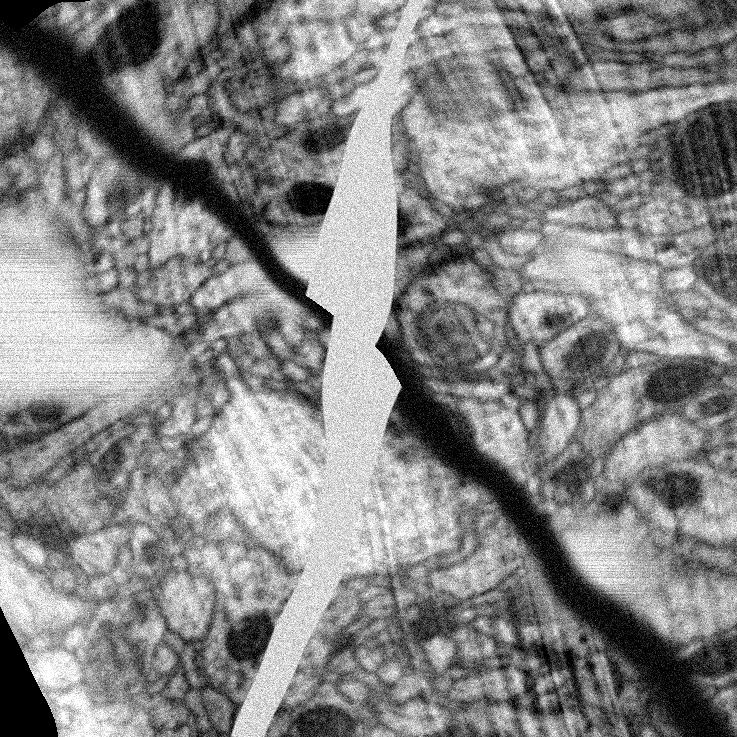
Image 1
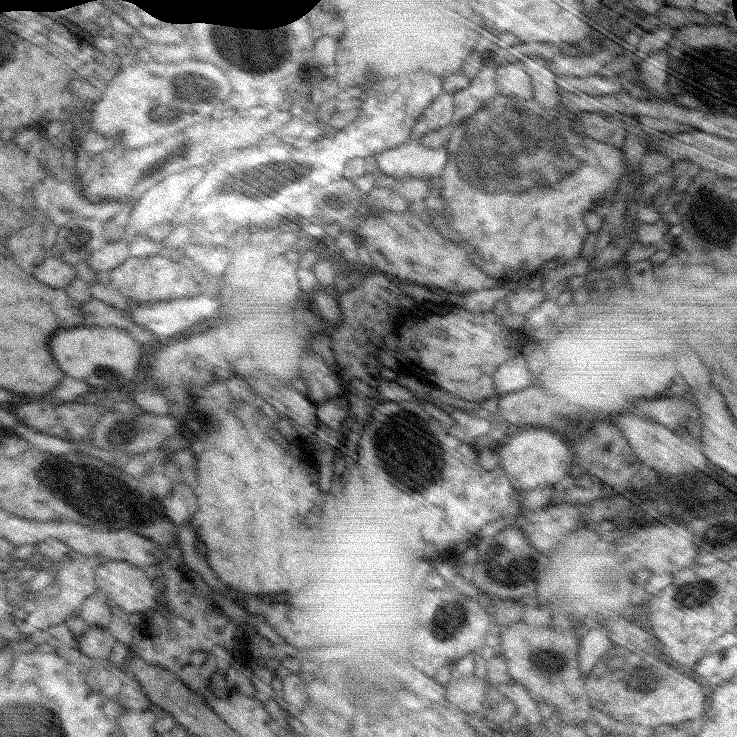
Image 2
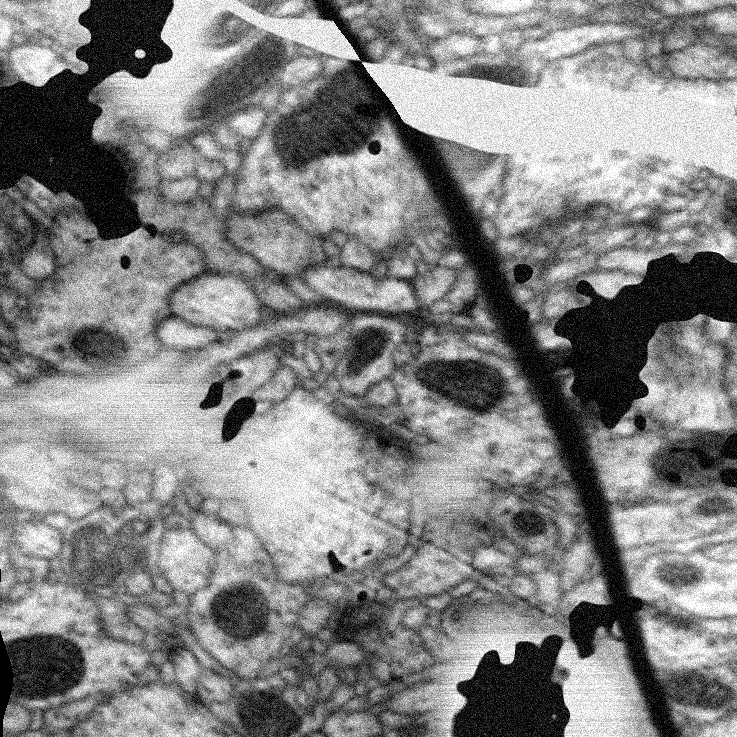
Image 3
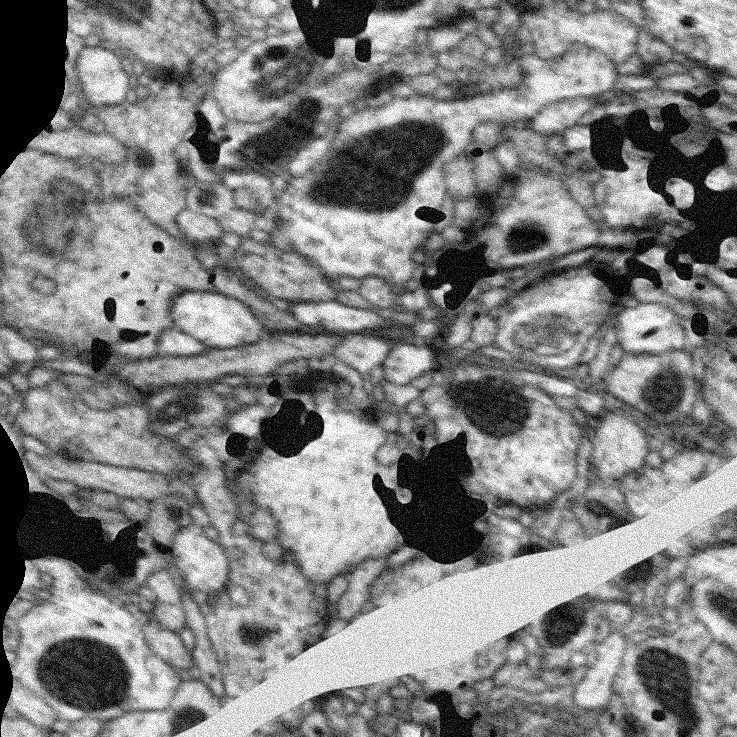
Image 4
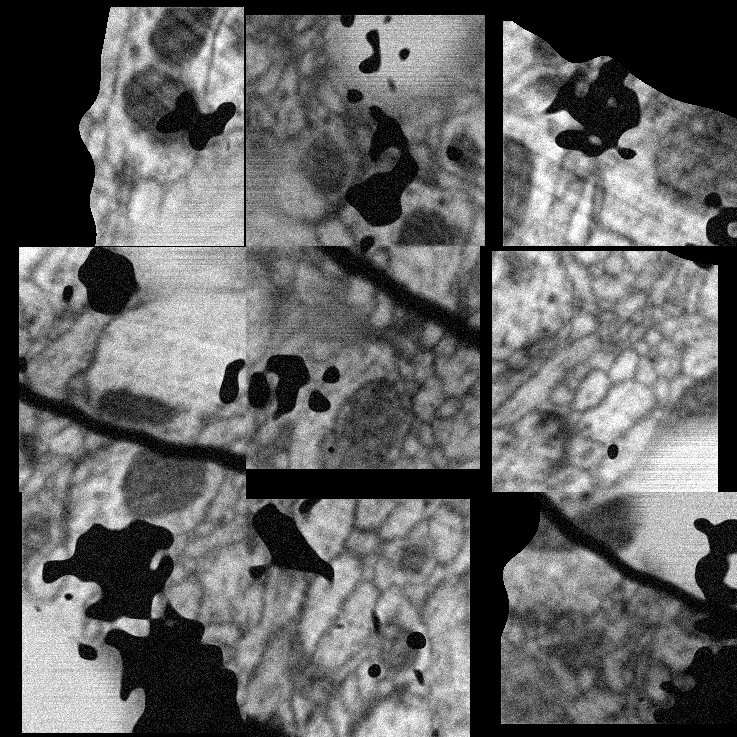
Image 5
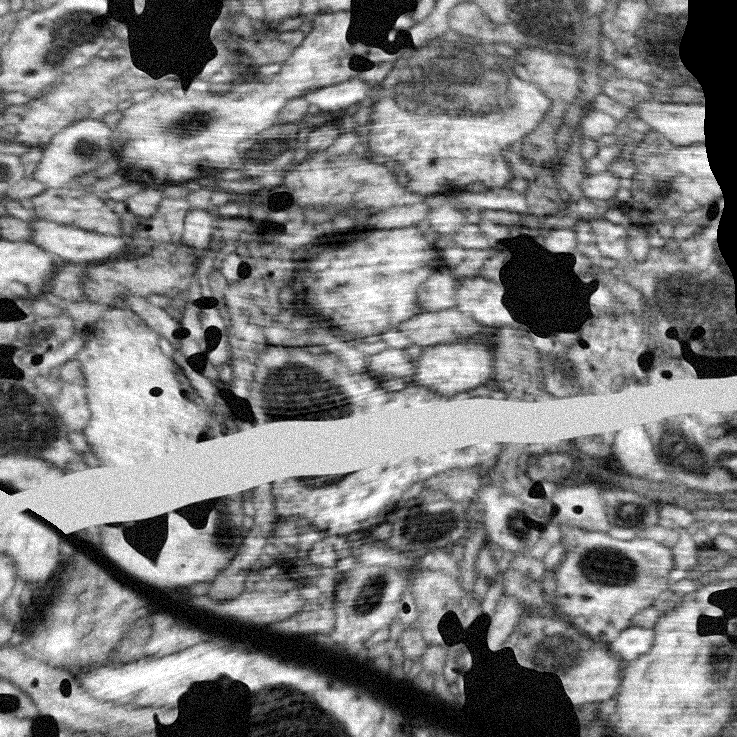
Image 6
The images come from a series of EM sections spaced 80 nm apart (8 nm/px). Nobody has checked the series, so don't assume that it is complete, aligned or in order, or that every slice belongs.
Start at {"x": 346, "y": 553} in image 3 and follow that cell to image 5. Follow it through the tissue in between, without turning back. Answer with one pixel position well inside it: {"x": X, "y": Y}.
{"x": 169, "y": 365}

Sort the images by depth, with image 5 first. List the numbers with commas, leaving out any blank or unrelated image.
5, 6, 2, 4, 1, 3

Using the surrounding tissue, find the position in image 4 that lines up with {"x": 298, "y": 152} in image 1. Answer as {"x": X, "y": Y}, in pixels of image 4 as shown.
{"x": 531, "y": 174}

